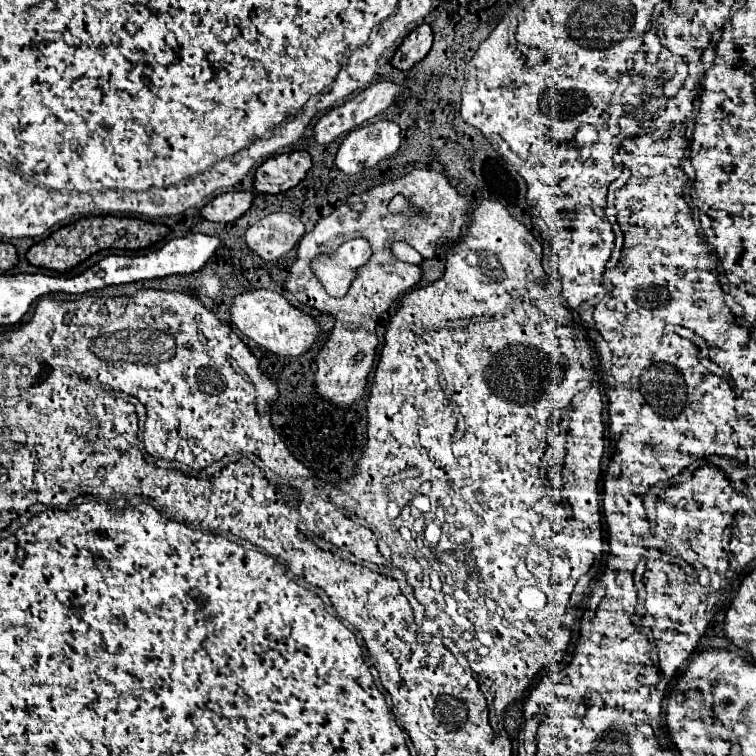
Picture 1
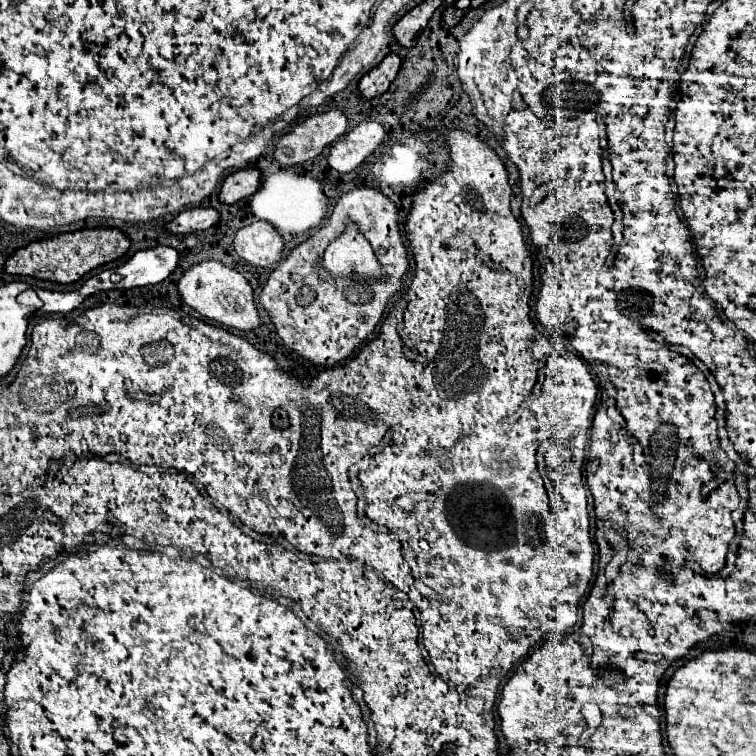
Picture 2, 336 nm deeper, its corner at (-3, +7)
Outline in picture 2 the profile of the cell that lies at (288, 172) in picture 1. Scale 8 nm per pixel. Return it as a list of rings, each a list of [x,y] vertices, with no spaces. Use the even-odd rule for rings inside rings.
[[[243,169],[229,175],[219,191],[219,201],[225,205],[233,205],[249,195],[253,195],[261,185],[261,173],[257,169]]]

